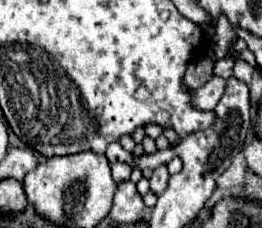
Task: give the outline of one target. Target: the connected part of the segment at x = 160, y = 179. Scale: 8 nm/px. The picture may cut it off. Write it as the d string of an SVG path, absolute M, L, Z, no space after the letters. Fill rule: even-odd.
M166 164L158 166L158 168L154 170L152 178L150 178L150 188L152 188L152 192L156 192L156 194L162 194L162 192L164 192L164 188L168 186L168 178L170 178L170 174L168 174L168 168L166 168Z

